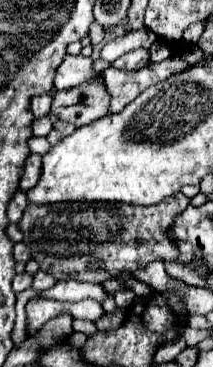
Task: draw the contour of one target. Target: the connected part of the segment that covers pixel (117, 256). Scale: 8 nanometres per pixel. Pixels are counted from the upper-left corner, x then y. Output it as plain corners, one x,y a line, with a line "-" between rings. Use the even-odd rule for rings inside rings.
182,192
164,198
154,206
134,206
120,202
56,202
56,204
28,204
22,220
18,222
24,232
24,244
32,250
32,258
40,264
40,270
52,274
56,280
78,280
100,284
112,280
118,272
134,272
148,262
178,262
178,248
168,238
168,228
174,216
186,210
190,198

